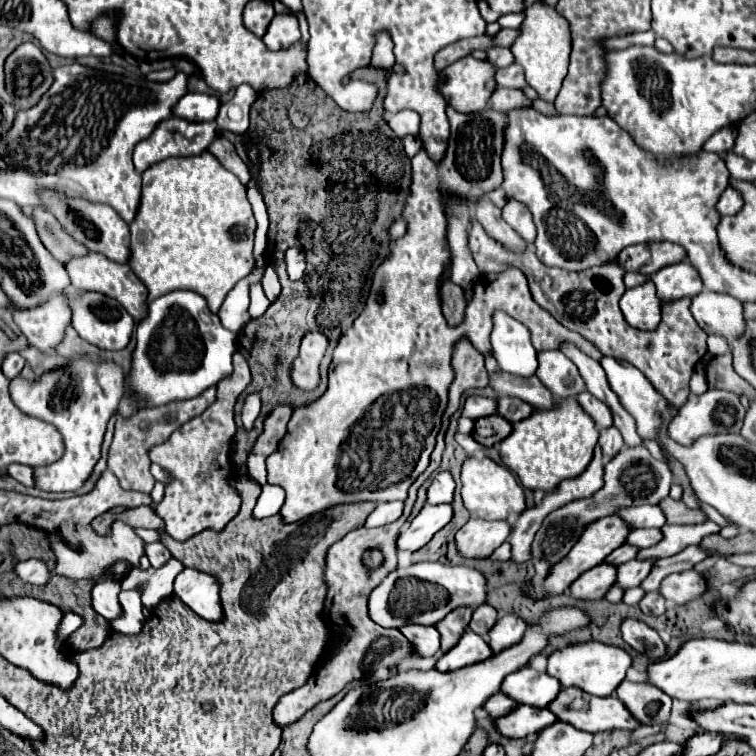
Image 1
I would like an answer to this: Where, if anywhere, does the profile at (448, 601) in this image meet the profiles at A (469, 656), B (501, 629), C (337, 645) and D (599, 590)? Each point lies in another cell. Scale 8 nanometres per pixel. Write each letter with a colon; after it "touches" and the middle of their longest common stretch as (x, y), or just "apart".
A: apart
B: apart
C: touches (367, 605)
D: apart

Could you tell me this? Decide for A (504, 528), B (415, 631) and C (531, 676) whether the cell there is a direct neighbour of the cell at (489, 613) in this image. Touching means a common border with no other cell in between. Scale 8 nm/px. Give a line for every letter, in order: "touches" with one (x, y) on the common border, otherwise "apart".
A: apart
B: apart
C: apart

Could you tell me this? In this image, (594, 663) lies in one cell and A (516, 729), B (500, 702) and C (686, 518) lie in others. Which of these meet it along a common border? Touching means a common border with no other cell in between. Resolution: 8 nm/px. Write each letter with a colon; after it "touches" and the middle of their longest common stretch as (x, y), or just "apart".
A: apart
B: apart
C: apart

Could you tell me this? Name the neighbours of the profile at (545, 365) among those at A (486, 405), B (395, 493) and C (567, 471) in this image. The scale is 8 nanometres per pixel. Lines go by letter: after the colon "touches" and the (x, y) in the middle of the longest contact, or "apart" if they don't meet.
A: apart
B: touches (548, 349)
C: touches (566, 397)

